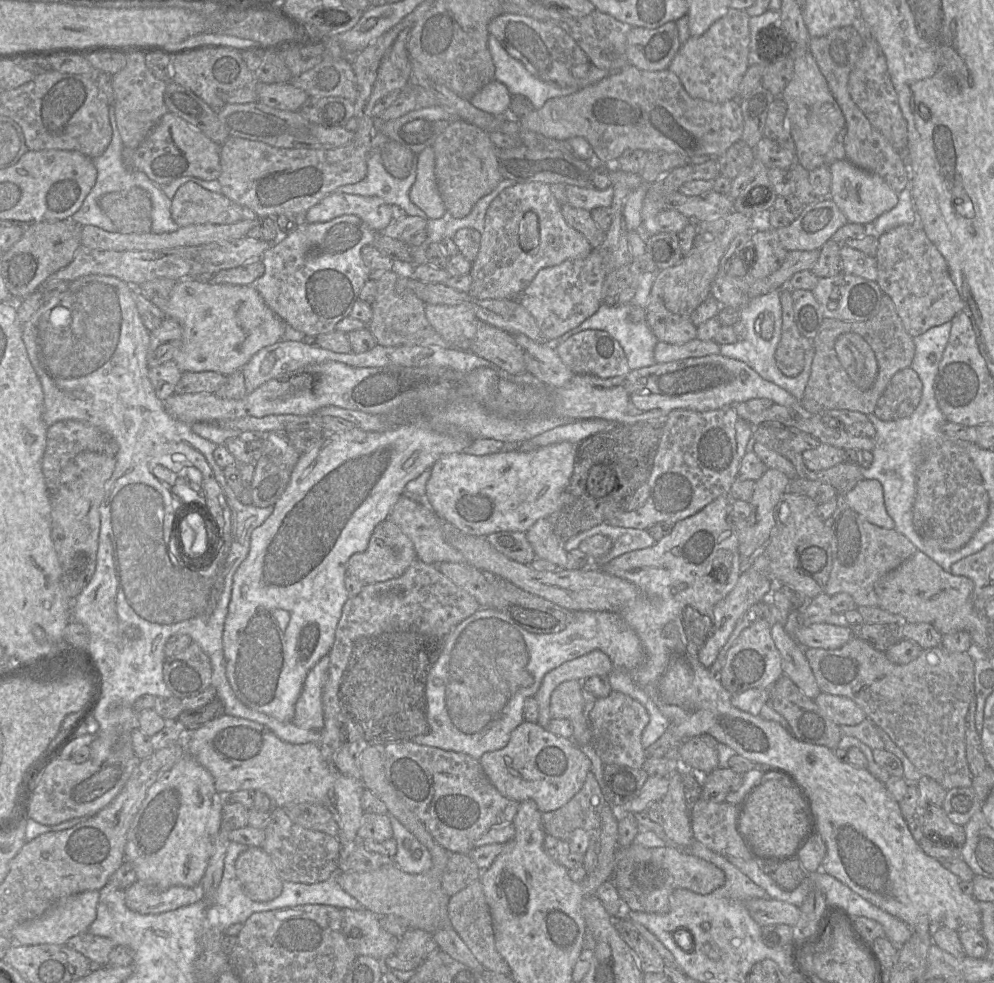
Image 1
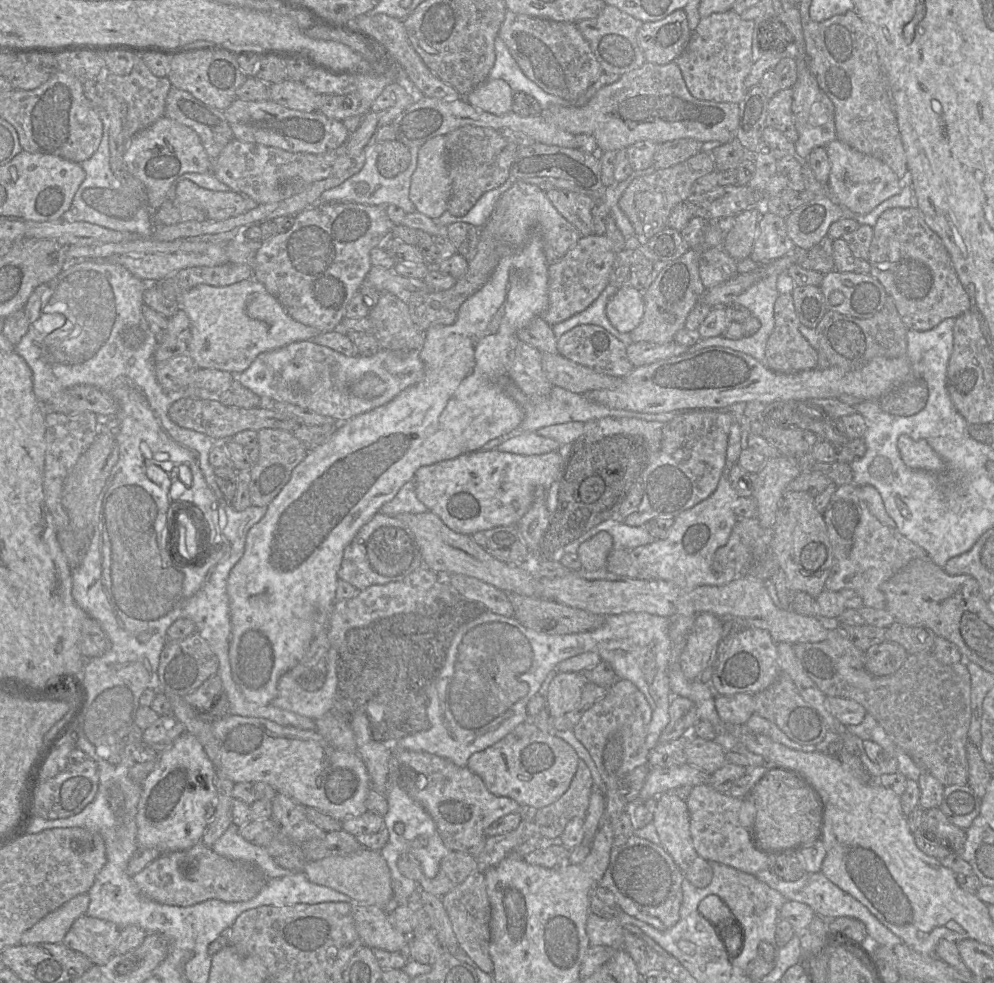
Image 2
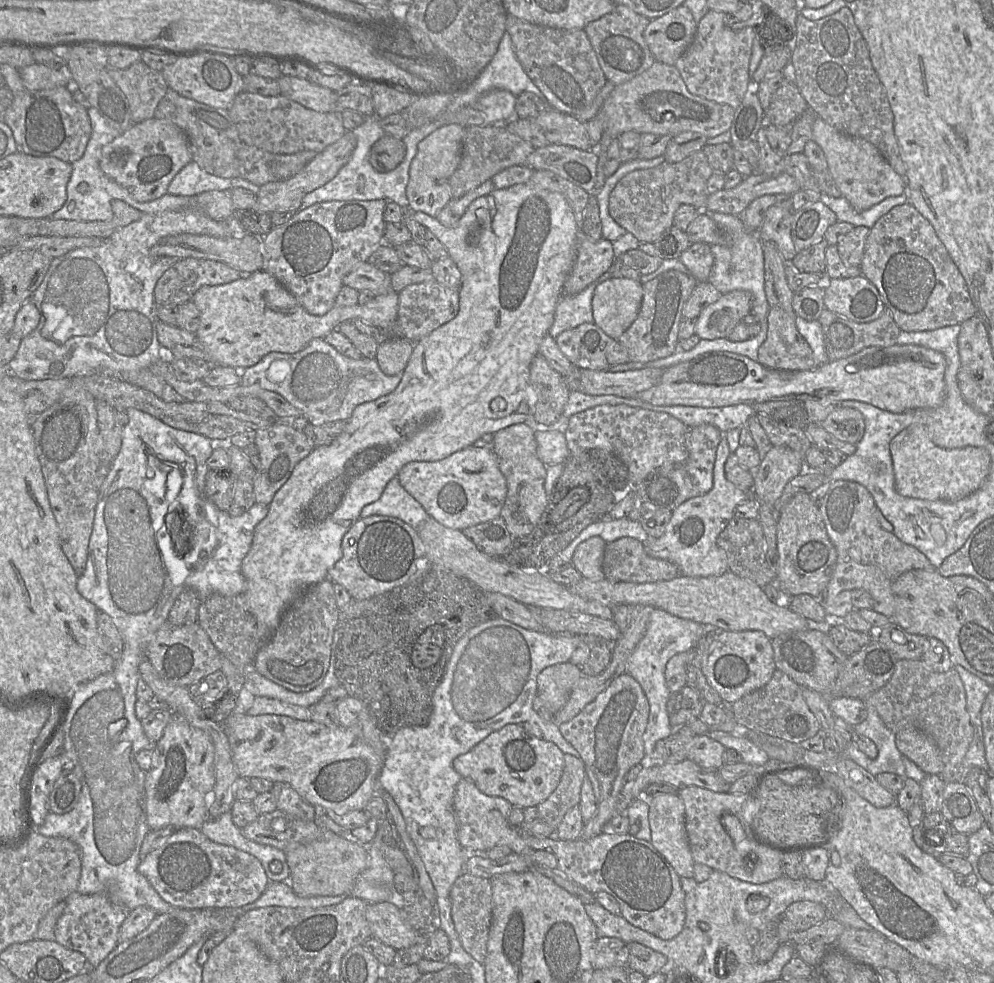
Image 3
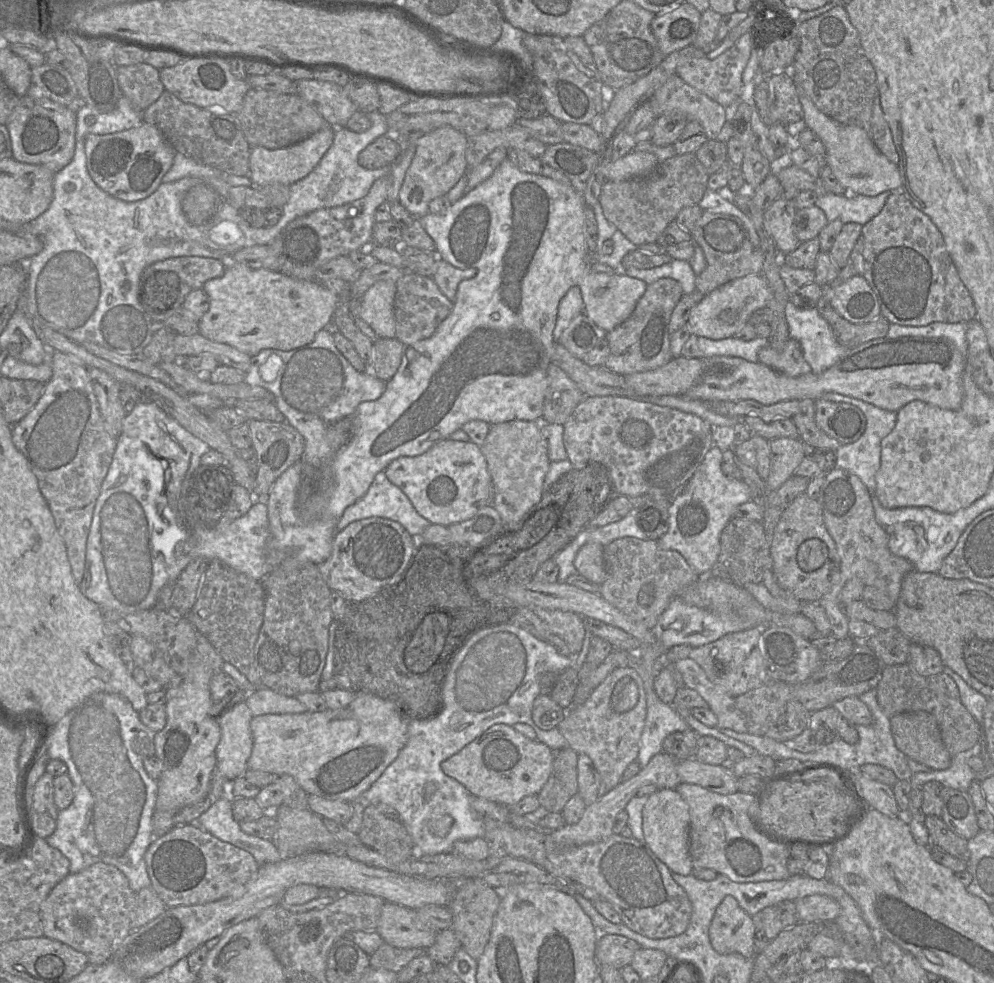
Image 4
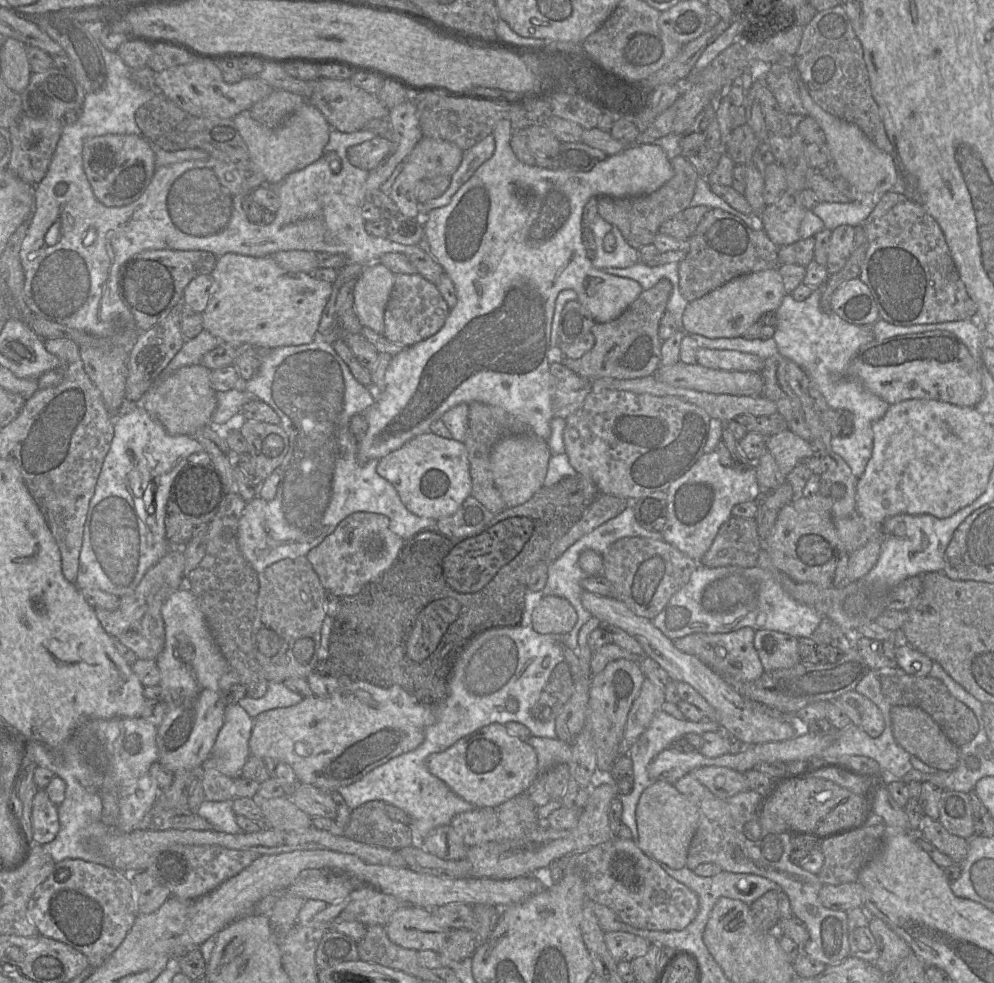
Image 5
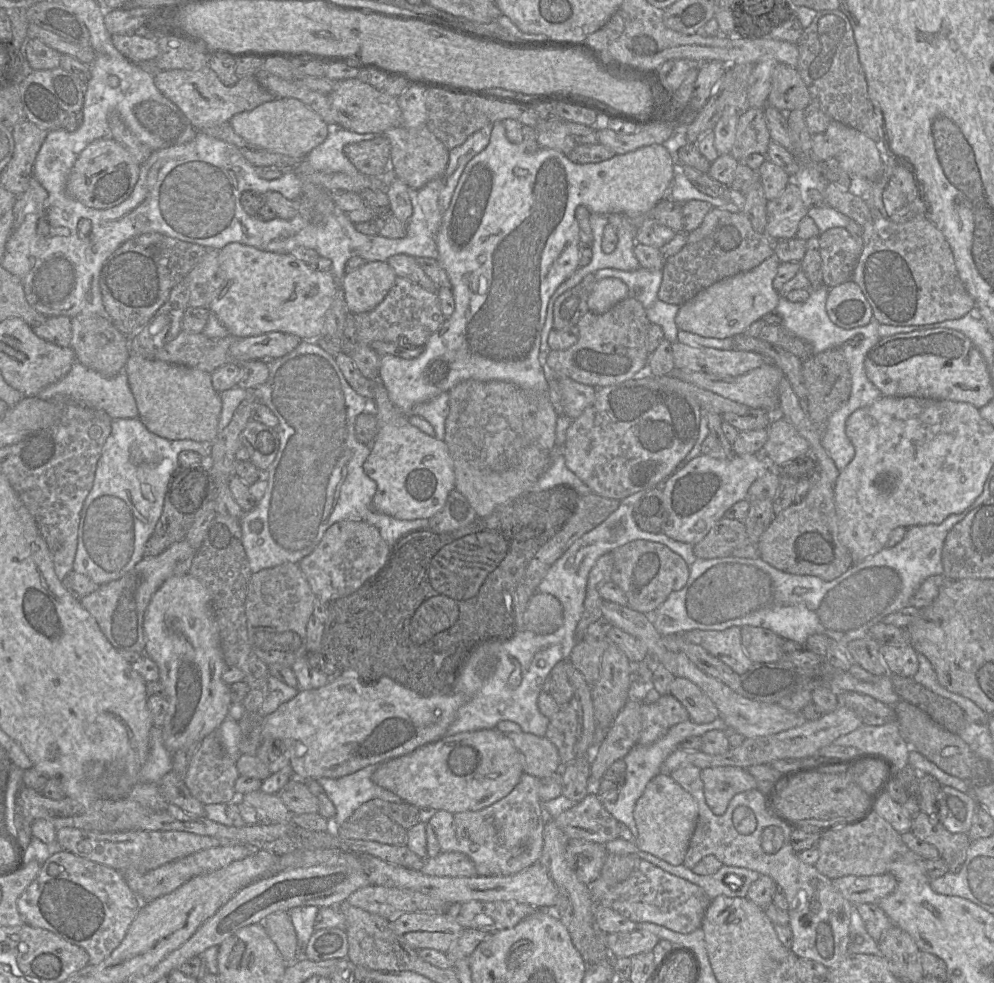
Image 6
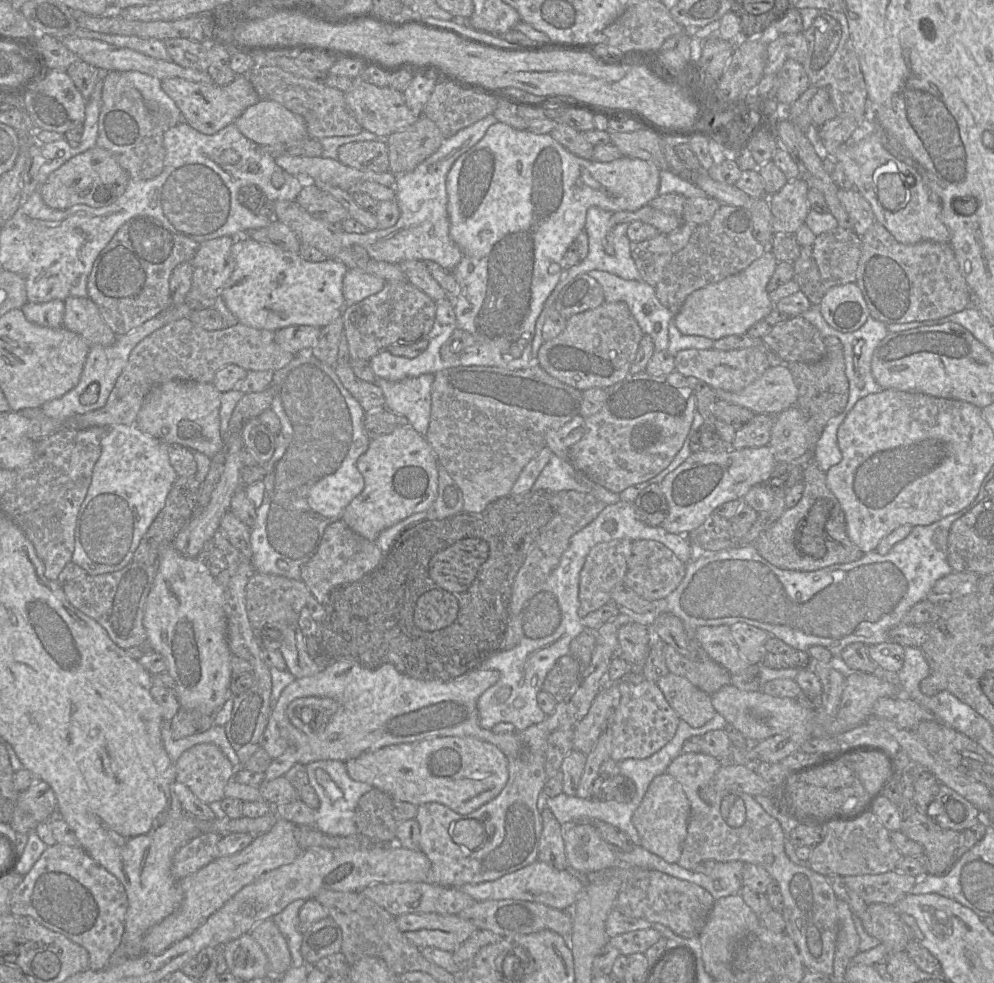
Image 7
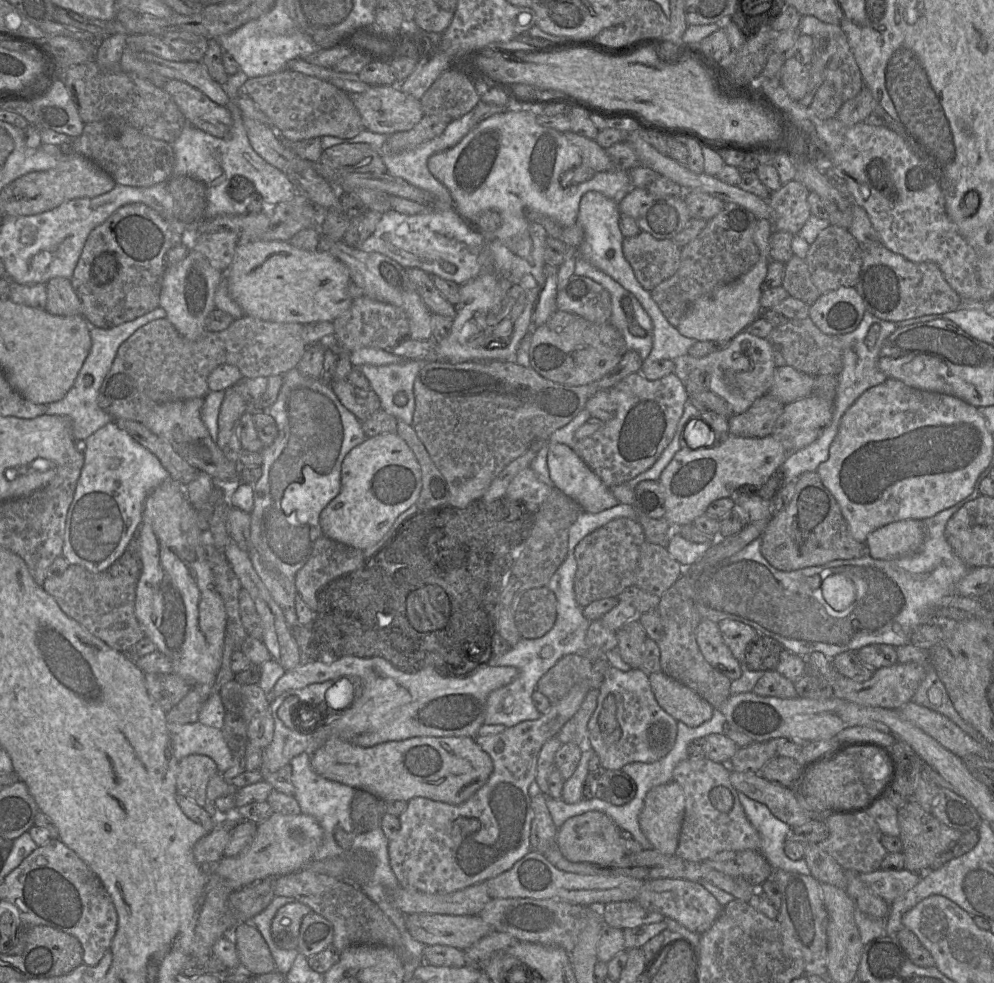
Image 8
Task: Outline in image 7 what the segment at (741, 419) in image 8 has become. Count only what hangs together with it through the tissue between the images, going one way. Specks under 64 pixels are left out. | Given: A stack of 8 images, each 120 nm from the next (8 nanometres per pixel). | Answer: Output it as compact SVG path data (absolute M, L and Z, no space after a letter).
M755 414L749 422L736 429L733 441L727 446L733 449L766 446L770 441L773 424L774 416Z

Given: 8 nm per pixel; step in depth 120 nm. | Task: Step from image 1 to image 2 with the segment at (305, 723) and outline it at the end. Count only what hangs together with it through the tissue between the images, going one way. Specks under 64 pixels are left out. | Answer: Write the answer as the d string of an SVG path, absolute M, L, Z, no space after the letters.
M330 646L327 674L323 685L315 691L304 690L292 676L292 670L278 681L273 706L295 712L313 720L330 712L337 695L337 650Z

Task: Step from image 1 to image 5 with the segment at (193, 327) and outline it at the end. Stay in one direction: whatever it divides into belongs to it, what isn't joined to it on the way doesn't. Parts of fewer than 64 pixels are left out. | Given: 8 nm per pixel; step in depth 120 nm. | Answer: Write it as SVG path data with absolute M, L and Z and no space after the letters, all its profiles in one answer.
M227 253L218 258L211 275L215 282L215 292L202 313L203 330L210 332L221 343L249 344L256 348L277 348L312 342L322 311L332 292L331 283L317 280L307 273L287 271L271 256L253 257Z

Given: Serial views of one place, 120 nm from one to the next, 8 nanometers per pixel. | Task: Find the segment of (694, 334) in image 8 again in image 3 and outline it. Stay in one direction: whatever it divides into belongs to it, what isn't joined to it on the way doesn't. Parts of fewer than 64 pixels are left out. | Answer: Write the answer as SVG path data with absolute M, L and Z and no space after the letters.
M742 290L722 294L697 317L695 335L704 340L727 338L751 309L751 303L751 295Z

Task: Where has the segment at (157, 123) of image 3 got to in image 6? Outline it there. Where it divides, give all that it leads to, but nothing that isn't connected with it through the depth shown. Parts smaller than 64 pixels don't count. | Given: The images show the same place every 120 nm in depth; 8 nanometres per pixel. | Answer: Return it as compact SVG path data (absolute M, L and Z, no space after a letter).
M110 137L90 143L77 158L67 180L70 197L94 209L109 209L124 202L139 179L141 165L130 152Z

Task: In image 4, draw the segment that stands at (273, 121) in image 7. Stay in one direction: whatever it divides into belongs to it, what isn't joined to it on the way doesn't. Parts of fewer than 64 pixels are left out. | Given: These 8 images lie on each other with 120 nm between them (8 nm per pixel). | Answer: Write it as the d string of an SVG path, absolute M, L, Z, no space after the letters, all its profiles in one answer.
M326 125L307 139L286 148L270 150L251 147L249 178L255 187L271 184L291 185L306 177L320 162L333 143L335 128Z

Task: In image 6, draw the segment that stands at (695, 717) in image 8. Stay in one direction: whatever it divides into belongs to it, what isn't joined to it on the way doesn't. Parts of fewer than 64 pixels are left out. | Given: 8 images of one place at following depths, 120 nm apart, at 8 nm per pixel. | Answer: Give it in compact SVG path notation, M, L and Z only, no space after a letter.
M675 677L670 685L670 694L686 708L694 723L707 724L719 717L719 711L708 695L686 678Z

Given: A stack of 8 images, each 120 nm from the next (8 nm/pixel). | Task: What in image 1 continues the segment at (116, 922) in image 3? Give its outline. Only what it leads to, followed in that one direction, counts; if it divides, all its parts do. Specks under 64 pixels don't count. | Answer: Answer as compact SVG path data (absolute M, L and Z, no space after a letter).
M86 931L71 937L65 946L81 953L94 966L106 966L116 944L109 938L96 936Z

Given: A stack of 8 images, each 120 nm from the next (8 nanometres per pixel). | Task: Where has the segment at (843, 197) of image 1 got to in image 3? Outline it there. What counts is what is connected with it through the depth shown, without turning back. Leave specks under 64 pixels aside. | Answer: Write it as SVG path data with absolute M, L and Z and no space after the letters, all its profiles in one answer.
M817 117L812 126L812 139L823 150L836 186L850 205L863 212L888 197L904 192L904 177L897 174L883 158L878 149L865 139L846 135L822 118Z

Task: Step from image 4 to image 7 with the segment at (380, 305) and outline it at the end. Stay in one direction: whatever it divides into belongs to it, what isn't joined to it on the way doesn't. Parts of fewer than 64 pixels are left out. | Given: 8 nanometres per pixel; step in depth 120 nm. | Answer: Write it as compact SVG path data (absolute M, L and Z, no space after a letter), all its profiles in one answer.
M348 269L342 283L346 306L356 304L380 292L386 285L384 279L361 269Z

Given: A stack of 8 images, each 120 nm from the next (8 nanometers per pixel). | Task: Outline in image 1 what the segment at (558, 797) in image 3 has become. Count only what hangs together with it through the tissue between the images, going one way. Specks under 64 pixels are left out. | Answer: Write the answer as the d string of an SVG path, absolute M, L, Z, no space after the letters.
M590 771L582 788L557 810L542 813L546 834L568 840L575 829L584 829L590 839L598 842L601 834L601 812L606 805L602 790Z

